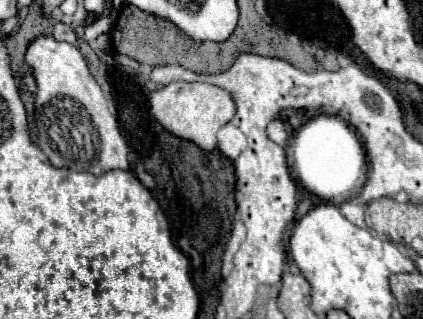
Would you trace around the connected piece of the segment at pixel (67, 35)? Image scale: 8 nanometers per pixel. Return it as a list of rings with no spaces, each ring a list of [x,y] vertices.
[[[57,22],[57,24],[55,24],[55,28],[53,28],[53,38],[55,38],[55,40],[69,42],[69,44],[75,44],[75,40],[77,40],[73,28],[67,26],[67,24],[63,24],[63,22]]]

